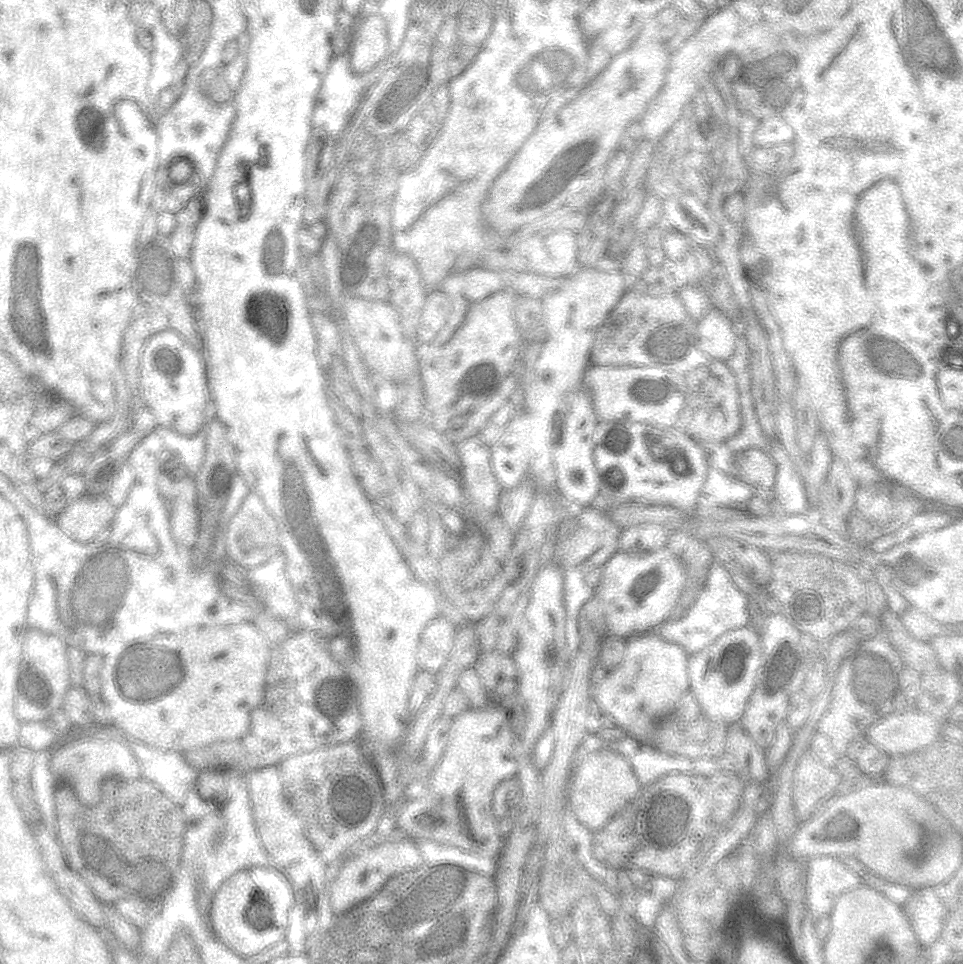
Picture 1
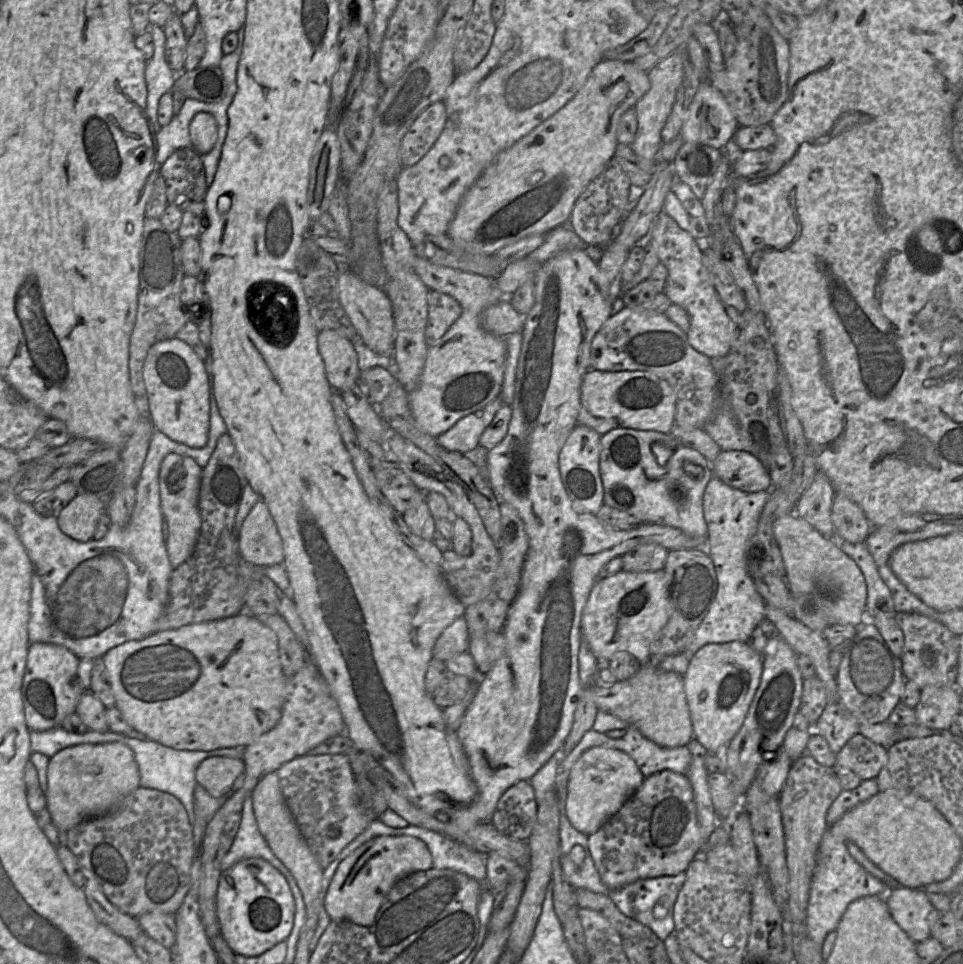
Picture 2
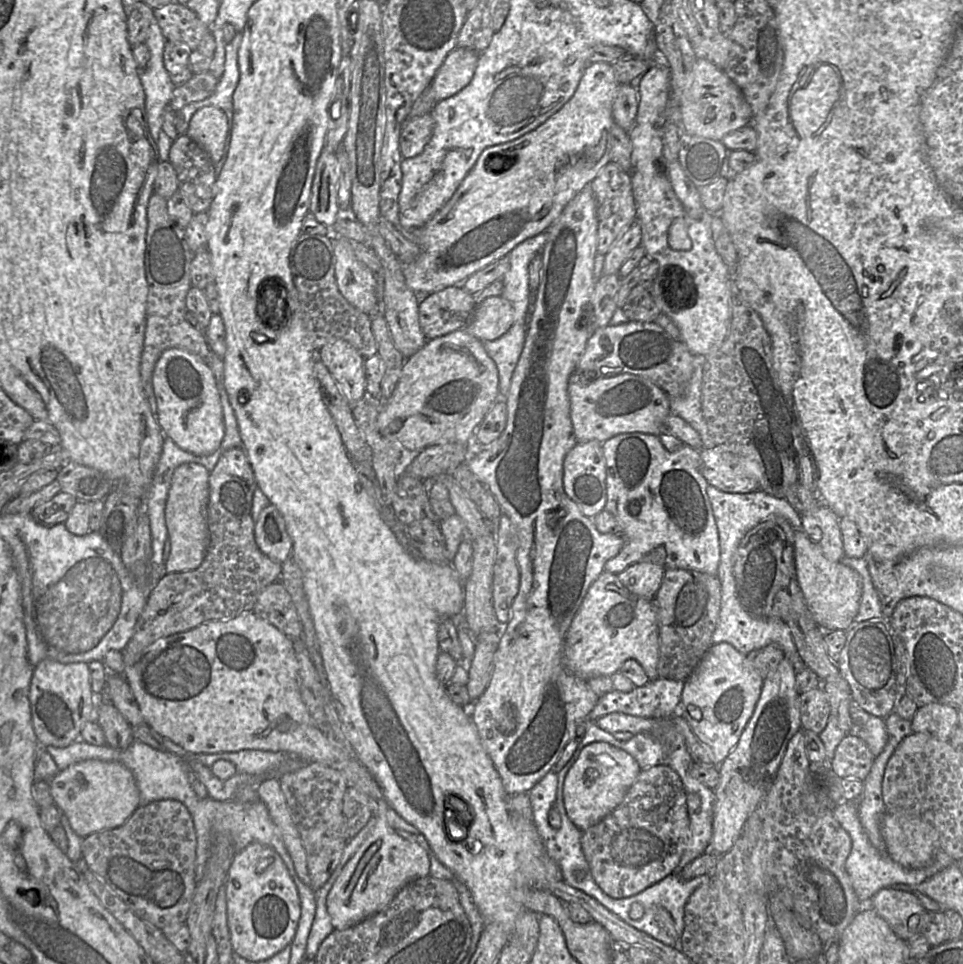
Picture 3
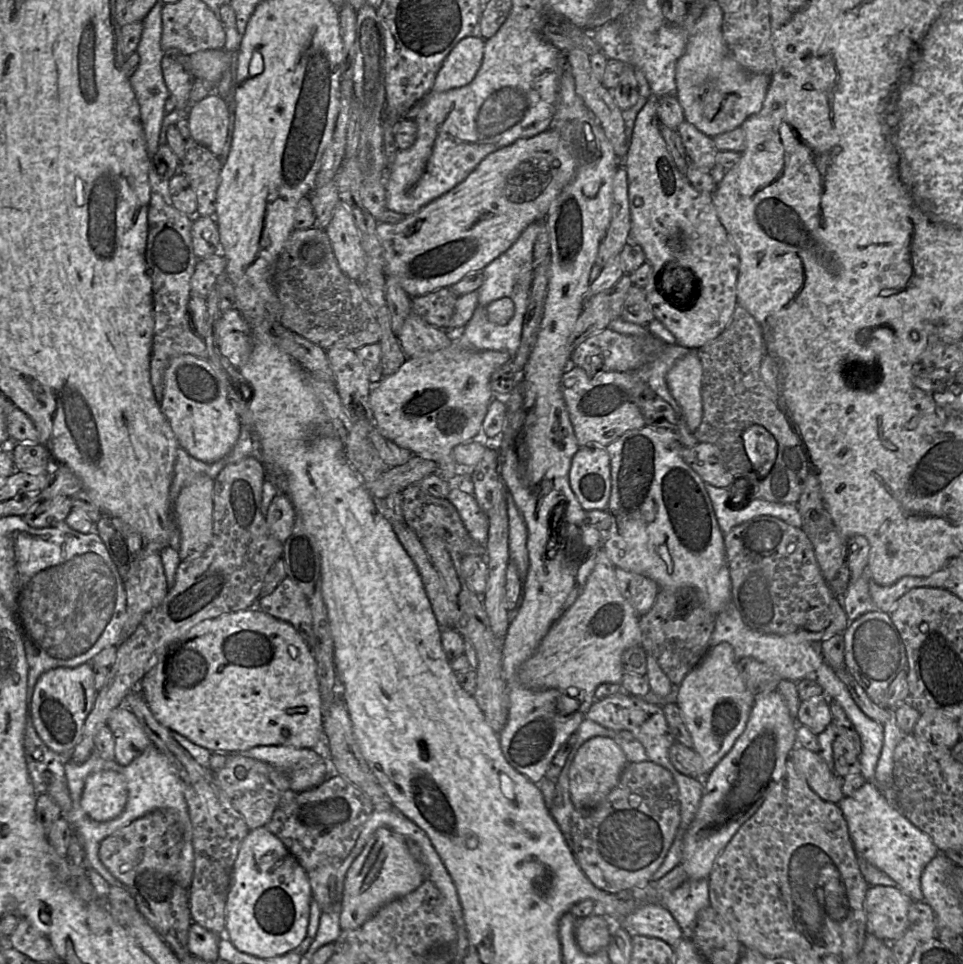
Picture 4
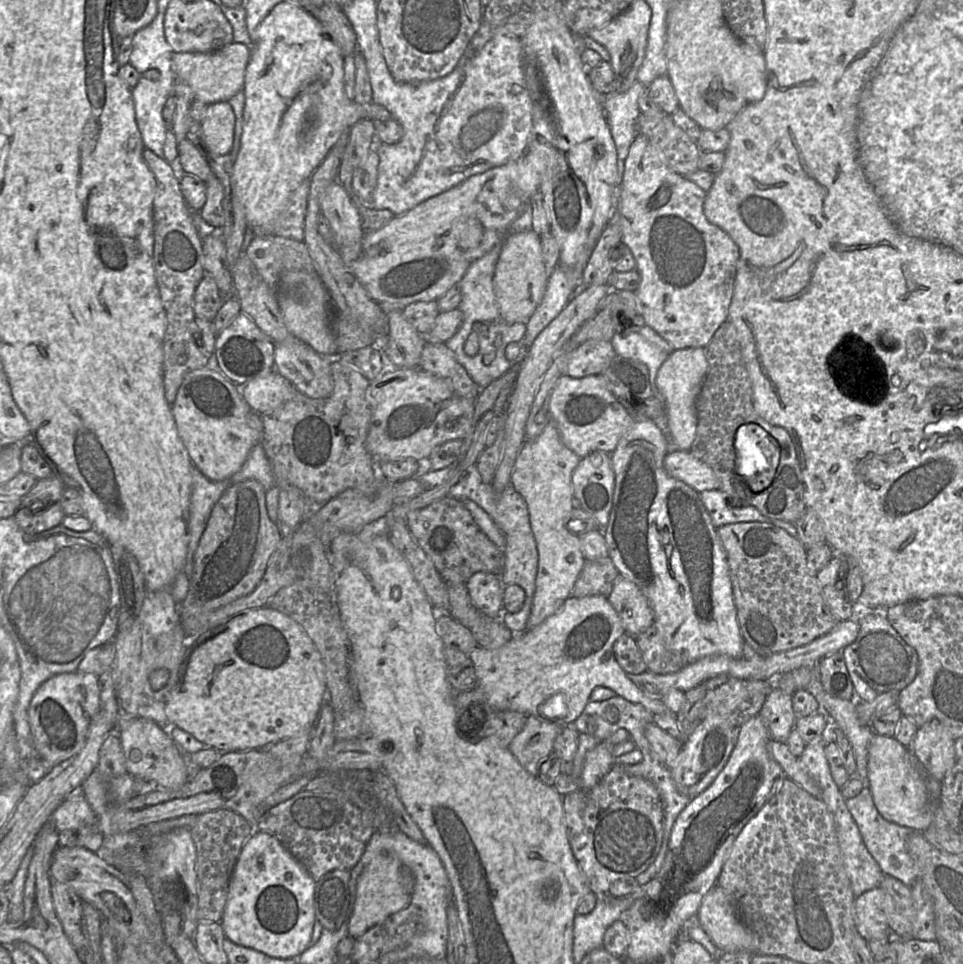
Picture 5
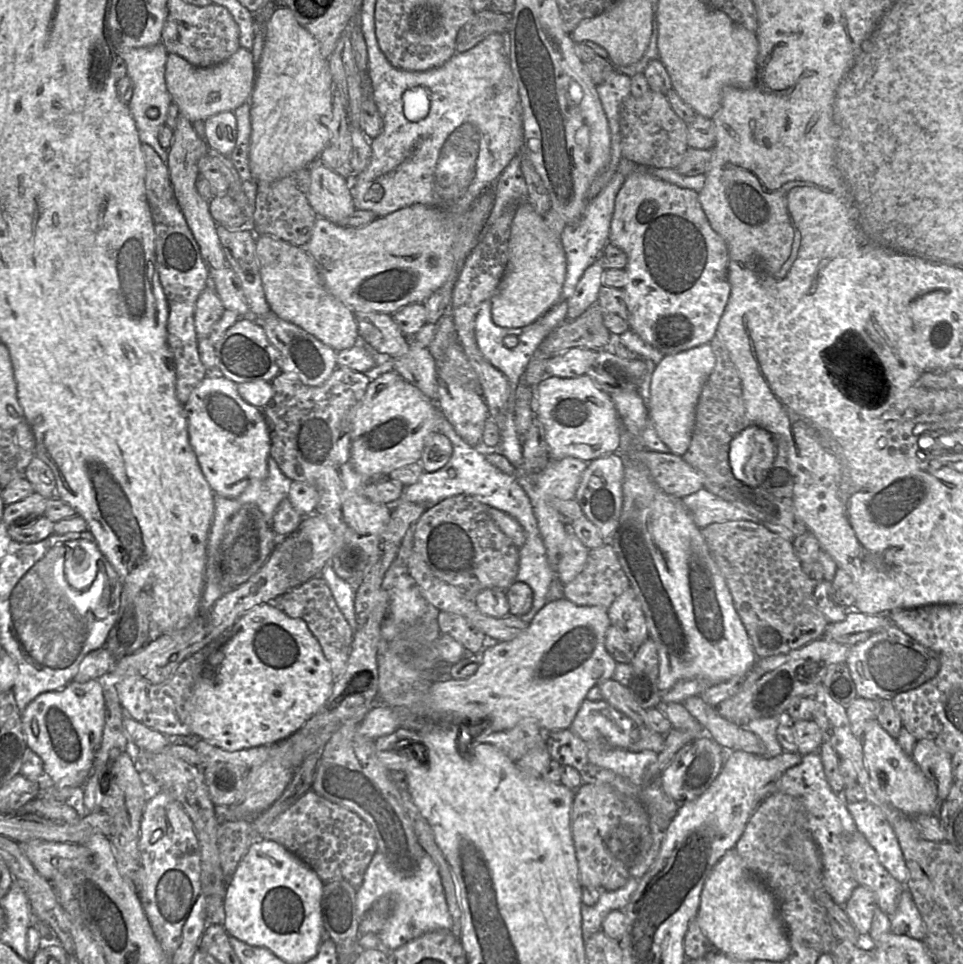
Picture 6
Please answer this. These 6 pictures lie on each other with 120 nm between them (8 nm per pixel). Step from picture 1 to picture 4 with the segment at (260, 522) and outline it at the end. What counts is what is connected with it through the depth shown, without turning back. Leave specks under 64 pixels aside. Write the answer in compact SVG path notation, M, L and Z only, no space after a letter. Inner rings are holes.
M278 493L265 514L272 535L282 543L291 535L295 518L294 507L287 495L283 493Z

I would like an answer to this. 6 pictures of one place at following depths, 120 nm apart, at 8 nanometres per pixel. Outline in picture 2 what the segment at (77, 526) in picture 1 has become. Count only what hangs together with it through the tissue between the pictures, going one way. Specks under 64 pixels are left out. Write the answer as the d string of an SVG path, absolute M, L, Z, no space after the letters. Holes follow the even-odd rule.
M77 495L60 512L57 523L68 537L87 542L93 539L99 518L107 513L107 500L90 495Z

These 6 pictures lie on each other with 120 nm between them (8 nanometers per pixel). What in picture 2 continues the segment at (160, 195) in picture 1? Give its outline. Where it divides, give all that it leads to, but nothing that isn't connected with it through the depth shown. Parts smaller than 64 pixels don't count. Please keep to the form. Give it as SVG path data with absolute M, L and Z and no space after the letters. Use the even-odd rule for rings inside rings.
M180 148L160 166L169 205L183 211L204 214L208 189L201 154L194 148Z

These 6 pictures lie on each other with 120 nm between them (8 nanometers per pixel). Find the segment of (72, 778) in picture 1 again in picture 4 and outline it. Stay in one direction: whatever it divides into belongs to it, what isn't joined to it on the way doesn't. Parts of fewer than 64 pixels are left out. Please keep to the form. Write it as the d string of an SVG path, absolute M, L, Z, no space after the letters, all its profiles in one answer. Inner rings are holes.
M102 770L87 777L80 805L91 819L105 822L122 813L127 799L125 777L114 770Z

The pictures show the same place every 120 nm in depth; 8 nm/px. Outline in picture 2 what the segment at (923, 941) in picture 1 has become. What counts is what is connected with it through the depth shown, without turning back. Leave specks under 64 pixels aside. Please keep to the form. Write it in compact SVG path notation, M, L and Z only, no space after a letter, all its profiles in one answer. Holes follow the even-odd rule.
M897 886L888 891L885 900L894 921L916 943L931 936L931 929L940 912L932 905L924 889L911 889Z

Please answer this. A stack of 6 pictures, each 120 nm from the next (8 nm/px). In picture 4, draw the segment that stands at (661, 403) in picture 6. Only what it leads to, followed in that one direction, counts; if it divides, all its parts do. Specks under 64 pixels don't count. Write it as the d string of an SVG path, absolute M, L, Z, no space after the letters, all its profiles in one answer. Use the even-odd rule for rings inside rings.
M690 351L677 360L666 376L671 395L683 411L685 423L694 433L702 420L703 369L697 351Z

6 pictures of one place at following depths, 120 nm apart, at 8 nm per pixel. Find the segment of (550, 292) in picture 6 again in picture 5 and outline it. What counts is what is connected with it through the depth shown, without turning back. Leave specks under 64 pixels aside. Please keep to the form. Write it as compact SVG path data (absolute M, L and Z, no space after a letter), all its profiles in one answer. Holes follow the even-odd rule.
M534 230L508 233L502 241L493 277L493 289L501 319L507 323L526 324L543 299L548 279L540 236Z

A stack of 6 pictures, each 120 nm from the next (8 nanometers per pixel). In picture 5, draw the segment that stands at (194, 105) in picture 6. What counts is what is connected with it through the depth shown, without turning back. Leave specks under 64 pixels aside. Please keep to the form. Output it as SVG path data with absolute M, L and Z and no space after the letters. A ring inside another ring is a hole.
M232 42L218 50L201 52L173 52L173 72L178 79L192 89L194 100L205 105L228 102L230 98L243 91L245 72L251 57L251 46Z

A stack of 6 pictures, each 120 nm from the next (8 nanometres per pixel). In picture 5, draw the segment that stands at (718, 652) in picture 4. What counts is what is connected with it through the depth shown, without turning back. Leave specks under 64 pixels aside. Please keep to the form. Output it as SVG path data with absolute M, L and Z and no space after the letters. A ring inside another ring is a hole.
M708 715L684 741L673 766L672 780L678 792L693 799L703 792L716 778L728 761L736 742L738 729L726 718Z

